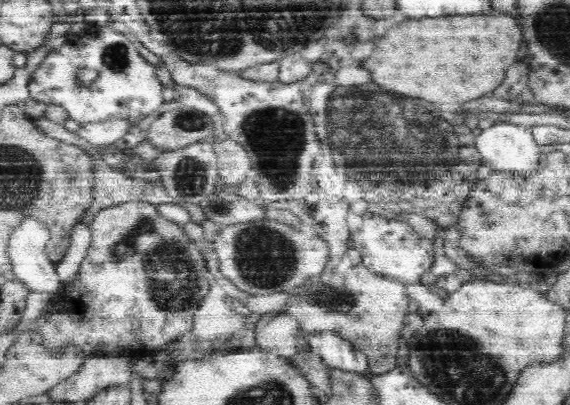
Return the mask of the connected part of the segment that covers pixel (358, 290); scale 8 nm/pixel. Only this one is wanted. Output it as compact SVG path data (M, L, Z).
M362 263L344 273L339 273L336 268L324 270L310 279L316 283L314 293L304 295L302 286L307 282L300 284L290 291L295 295L300 294L298 304L288 306L283 312L296 319L300 332L307 336L324 330L336 331L366 355L368 368L373 374L382 374L396 367L402 340L400 332L406 326L406 316L410 313L410 296L406 285L396 279L370 273Z

